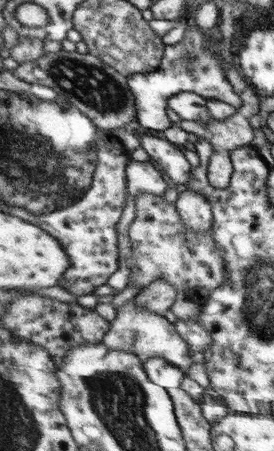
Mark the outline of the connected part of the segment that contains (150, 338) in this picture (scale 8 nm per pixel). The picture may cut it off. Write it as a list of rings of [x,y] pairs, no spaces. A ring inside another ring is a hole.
[[[132,298],[126,305],[122,305],[117,311],[117,317],[111,322],[111,328],[104,337],[102,343],[112,350],[126,350],[128,353],[138,354],[145,363],[151,357],[163,357],[170,363],[177,365],[178,369],[187,374],[190,371],[193,359],[191,358],[190,345],[184,341],[174,324],[166,317],[152,313],[146,307],[138,307],[137,301]]]

